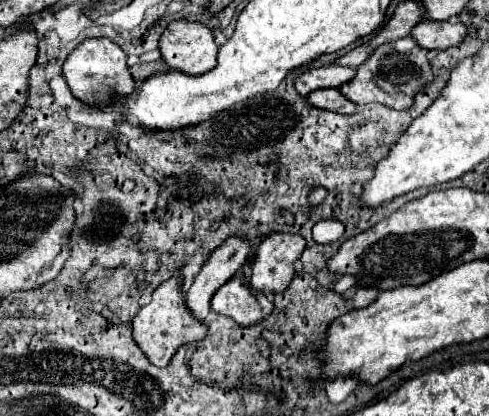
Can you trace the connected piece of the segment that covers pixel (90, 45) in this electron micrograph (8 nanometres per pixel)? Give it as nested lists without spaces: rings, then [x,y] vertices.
[[[106,37],[82,41],[64,61],[62,73],[66,77],[66,83],[72,91],[72,95],[90,105],[104,107],[112,101],[114,95],[128,95],[136,89],[136,83],[126,65],[126,53],[114,41],[110,41]]]

